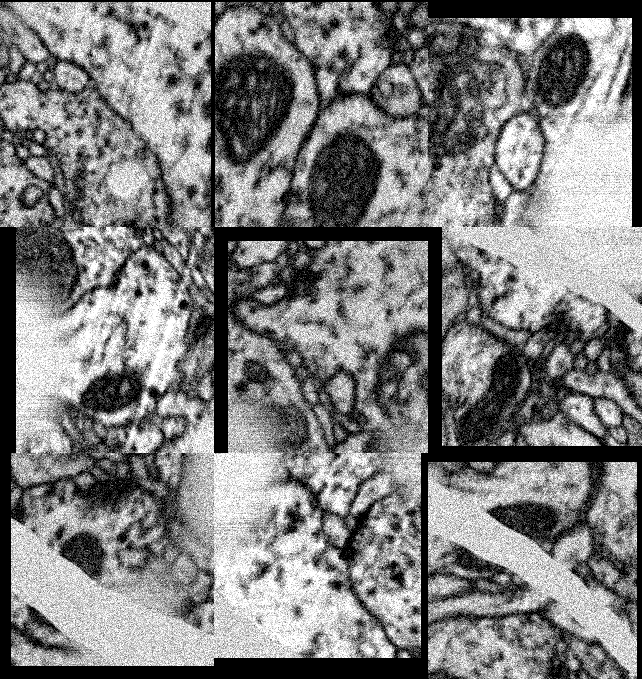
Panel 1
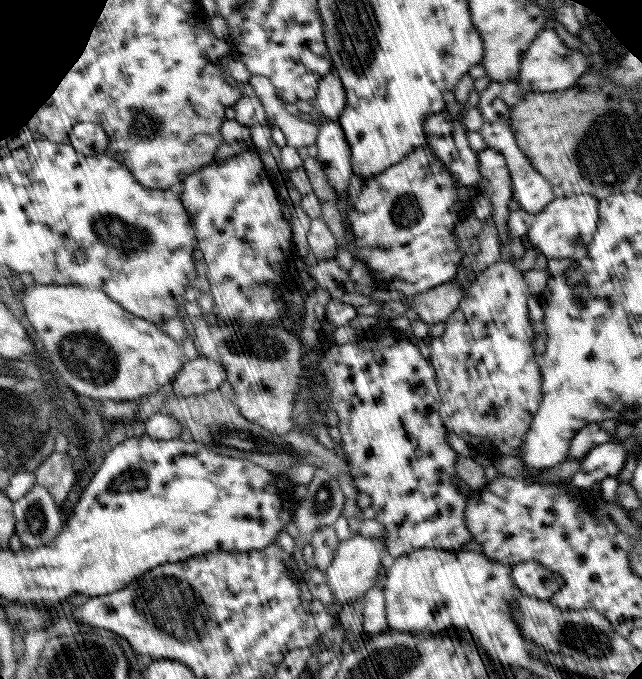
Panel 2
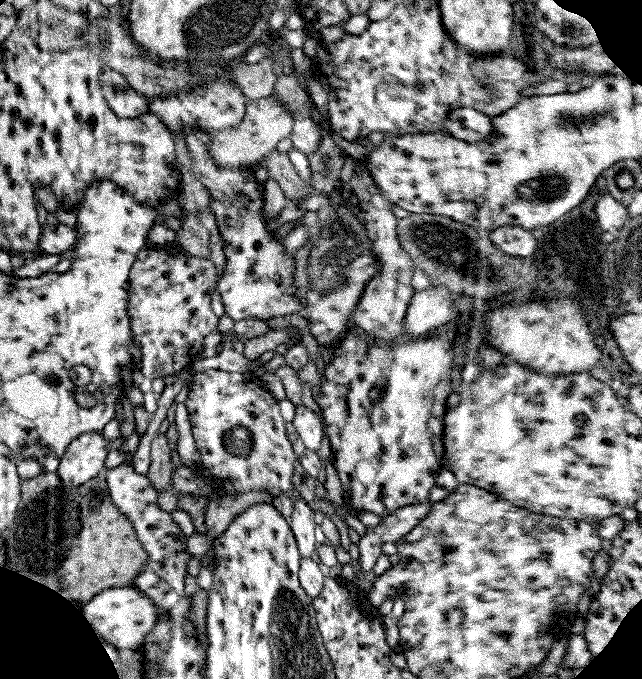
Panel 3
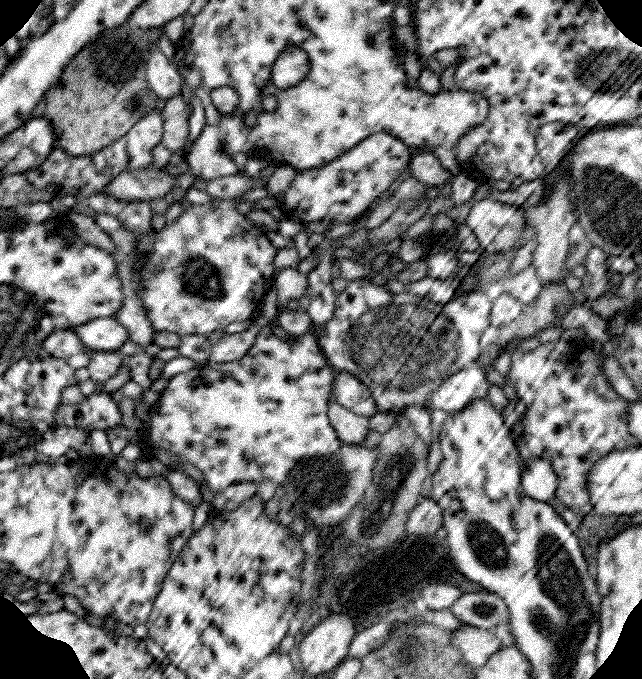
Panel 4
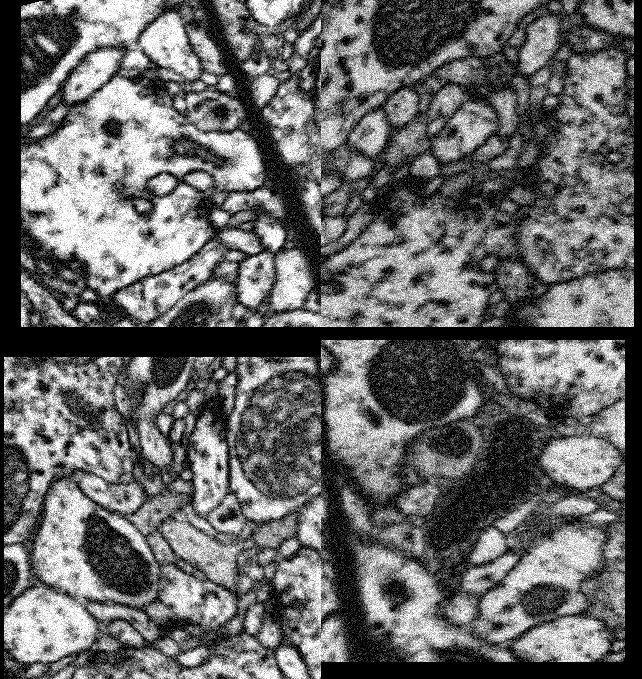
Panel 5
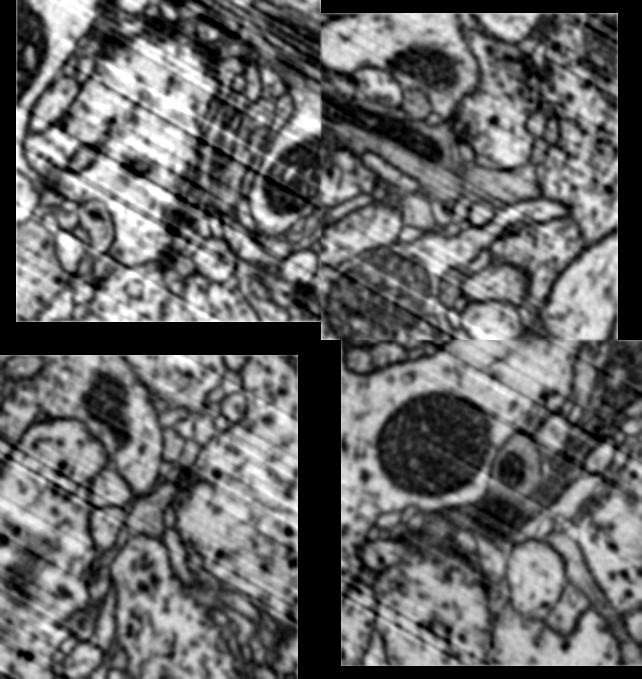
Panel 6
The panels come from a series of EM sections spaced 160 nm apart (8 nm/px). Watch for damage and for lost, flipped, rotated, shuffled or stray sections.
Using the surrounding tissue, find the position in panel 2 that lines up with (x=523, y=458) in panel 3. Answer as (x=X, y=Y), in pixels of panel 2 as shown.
(x=105, y=217)

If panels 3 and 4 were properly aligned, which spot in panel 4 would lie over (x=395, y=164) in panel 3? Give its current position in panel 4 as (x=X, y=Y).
(x=489, y=405)

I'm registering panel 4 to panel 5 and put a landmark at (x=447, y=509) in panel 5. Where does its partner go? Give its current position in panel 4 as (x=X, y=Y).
(x=418, y=557)

